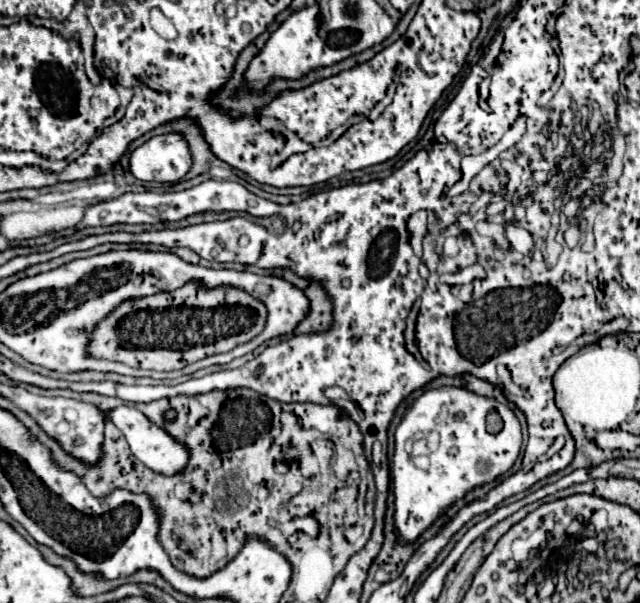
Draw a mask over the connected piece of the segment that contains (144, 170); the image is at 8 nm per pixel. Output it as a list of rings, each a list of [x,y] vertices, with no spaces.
[[[166,133],[130,155],[130,171],[142,181],[178,183],[190,171],[190,149],[182,133]]]

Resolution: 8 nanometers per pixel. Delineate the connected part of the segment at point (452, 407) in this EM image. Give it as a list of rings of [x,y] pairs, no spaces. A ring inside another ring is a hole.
[[[456,385],[422,393],[408,405],[396,429],[392,483],[396,497],[394,521],[400,531],[400,541],[414,541],[450,503],[464,497],[466,491],[506,473],[518,459],[520,447],[522,427],[518,417],[494,397],[484,397]],[[490,411],[500,415],[502,429],[498,433],[488,429]]]

